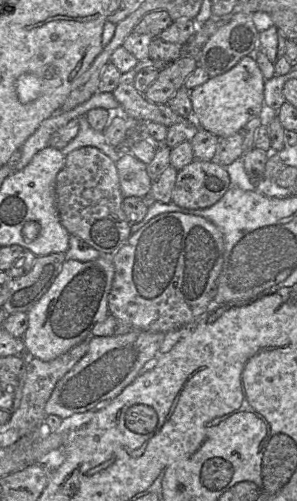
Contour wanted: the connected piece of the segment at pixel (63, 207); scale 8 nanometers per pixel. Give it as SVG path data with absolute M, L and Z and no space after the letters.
M96 147L78 148L65 156L63 168L56 177L56 205L62 225L98 250L102 256L112 256L128 240L131 233L122 202L116 163Z

